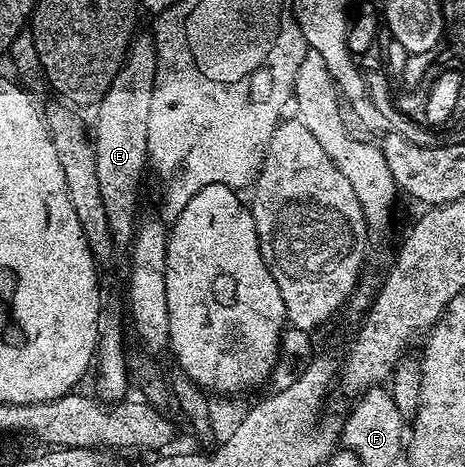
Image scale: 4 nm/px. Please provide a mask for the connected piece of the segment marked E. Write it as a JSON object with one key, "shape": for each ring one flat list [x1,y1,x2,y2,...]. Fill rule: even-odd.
{"shape":[[141,32,134,37,129,46,127,56,115,76,111,80,111,88,96,103,97,120,91,126,93,139,93,151,95,152,95,172,99,176,99,196,103,196,103,212,107,212,107,224,113,237,114,247,129,248,133,243,134,234,139,227,137,218,137,197,141,194,141,173,147,170,149,149,147,148,147,120,151,117,151,100,155,88,155,76,157,75,157,49,153,43,153,35,149,32]]}

